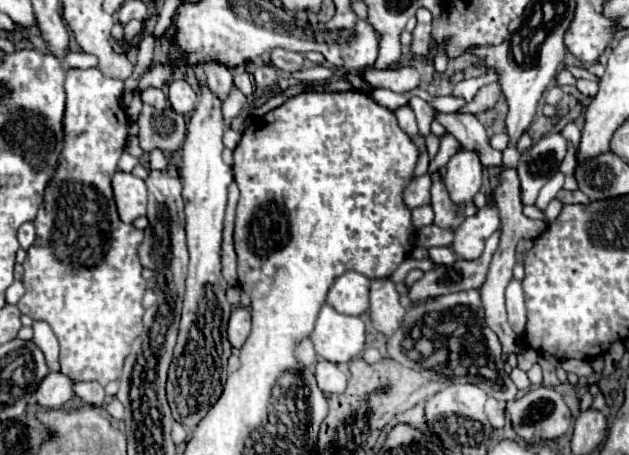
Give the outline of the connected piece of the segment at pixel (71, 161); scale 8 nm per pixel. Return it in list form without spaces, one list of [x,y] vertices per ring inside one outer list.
[[[71,68],[65,72],[65,114],[63,114],[63,144],[57,158],[57,168],[49,180],[43,204],[33,220],[37,238],[27,250],[23,262],[25,294],[17,302],[21,314],[33,320],[43,320],[51,326],[59,340],[59,364],[61,372],[71,376],[75,382],[95,380],[109,384],[119,378],[123,360],[131,352],[133,340],[143,330],[143,294],[147,282],[141,278],[141,262],[137,258],[137,246],[141,244],[143,230],[131,224],[123,224],[117,216],[117,208],[109,202],[105,216],[105,170],[117,170],[117,160],[123,154],[127,142],[127,116],[123,114],[121,96],[123,82],[107,78],[99,68],[79,70]]]

